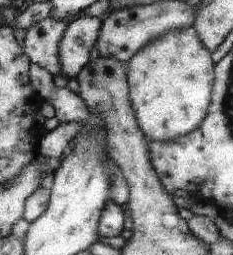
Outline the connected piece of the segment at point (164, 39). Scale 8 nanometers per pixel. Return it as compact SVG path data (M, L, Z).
M191 27L152 40L130 56L124 69L128 100L146 138L166 142L188 134L204 120L210 104L213 64Z

